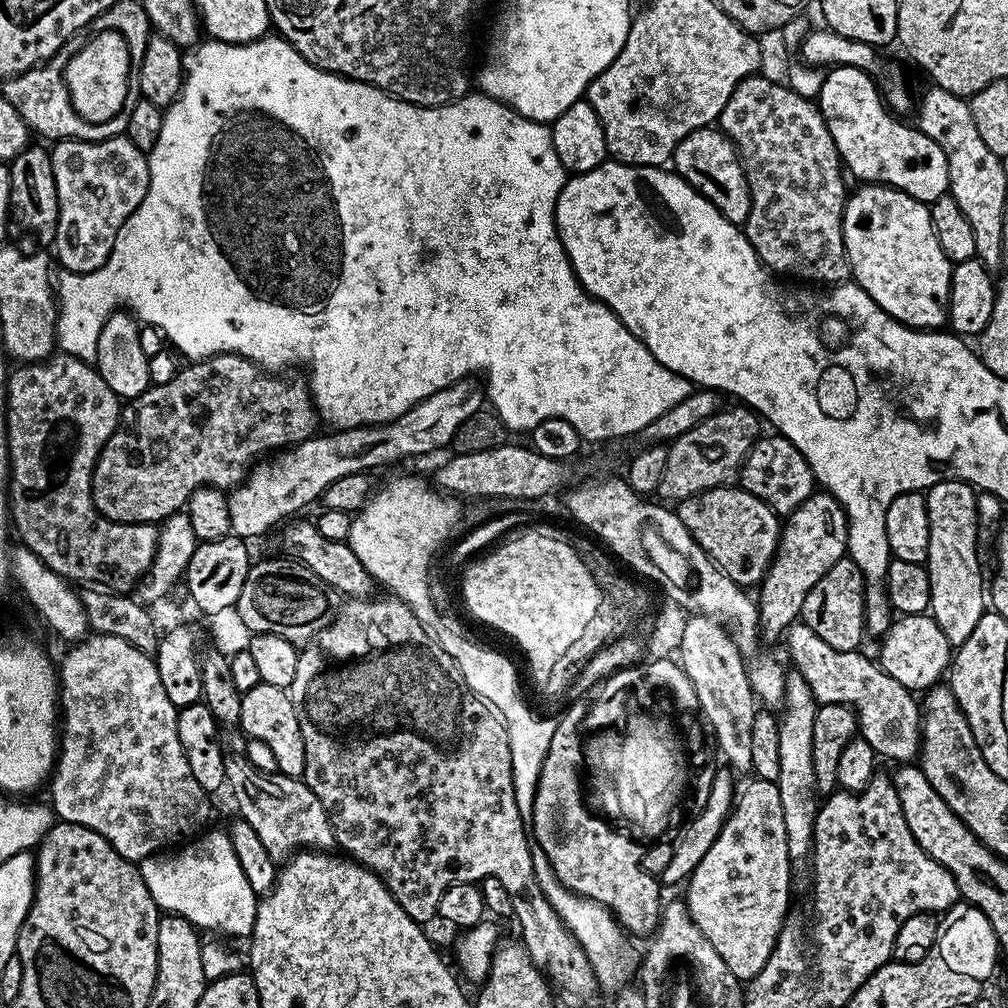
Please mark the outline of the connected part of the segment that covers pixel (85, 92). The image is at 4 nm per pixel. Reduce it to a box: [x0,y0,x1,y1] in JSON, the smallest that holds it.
[64,30,132,122]

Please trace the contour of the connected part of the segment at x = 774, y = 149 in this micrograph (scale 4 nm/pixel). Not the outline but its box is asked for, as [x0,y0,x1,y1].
[718,74,850,286]

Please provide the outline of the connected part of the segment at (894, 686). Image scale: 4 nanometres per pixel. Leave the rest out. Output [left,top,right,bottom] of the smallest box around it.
[786,622,922,762]

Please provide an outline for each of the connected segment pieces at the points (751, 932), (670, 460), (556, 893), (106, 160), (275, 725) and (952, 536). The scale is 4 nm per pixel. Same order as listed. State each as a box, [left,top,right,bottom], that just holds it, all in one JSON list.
[[686,778,794,982],[658,406,762,502],[536,866,641,990],[51,135,148,272],[238,684,304,778],[926,478,986,646]]

